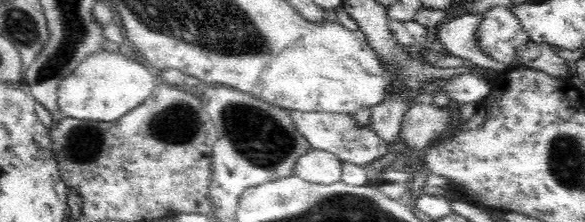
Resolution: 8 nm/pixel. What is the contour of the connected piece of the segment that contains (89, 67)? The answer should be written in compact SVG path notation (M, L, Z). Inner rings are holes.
M104 51L85 58L77 68L68 74L58 86L58 105L65 117L79 120L99 120L113 122L141 106L157 85L157 74L151 68L145 68L141 60L132 60ZM141 62L141 64L139 64Z

